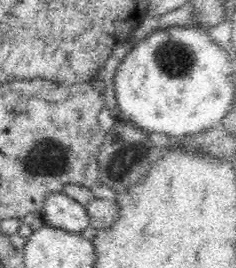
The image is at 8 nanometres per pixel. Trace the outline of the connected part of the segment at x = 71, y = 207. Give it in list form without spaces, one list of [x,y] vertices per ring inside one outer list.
[[[63,192],[47,195],[41,214],[45,225],[71,233],[81,234],[89,225],[89,216],[85,206]]]

